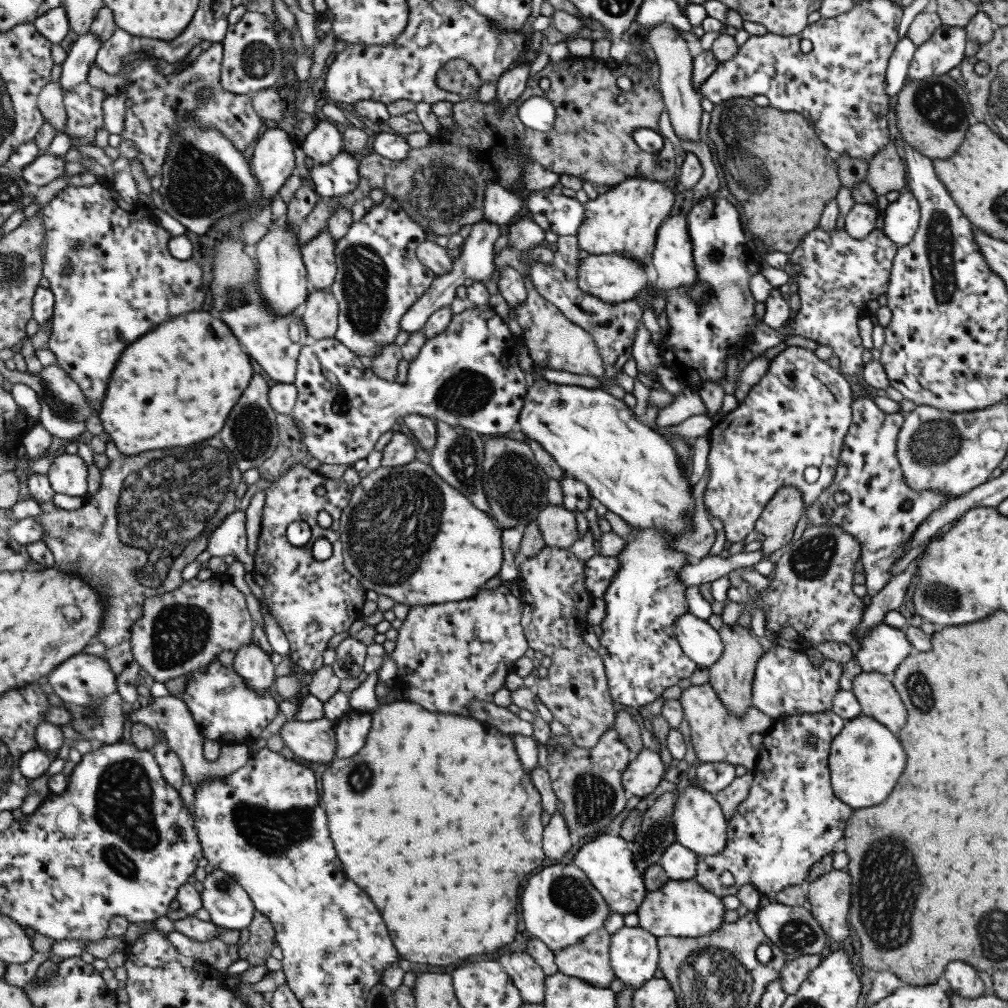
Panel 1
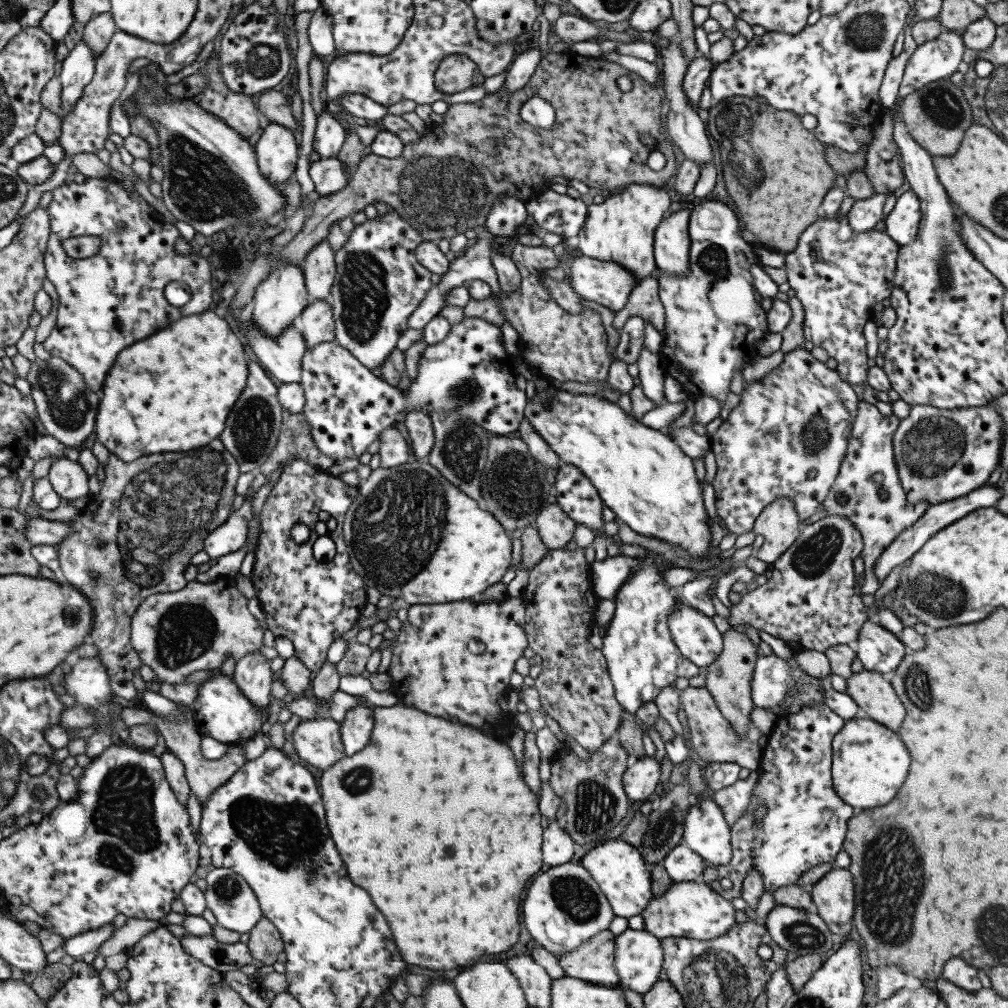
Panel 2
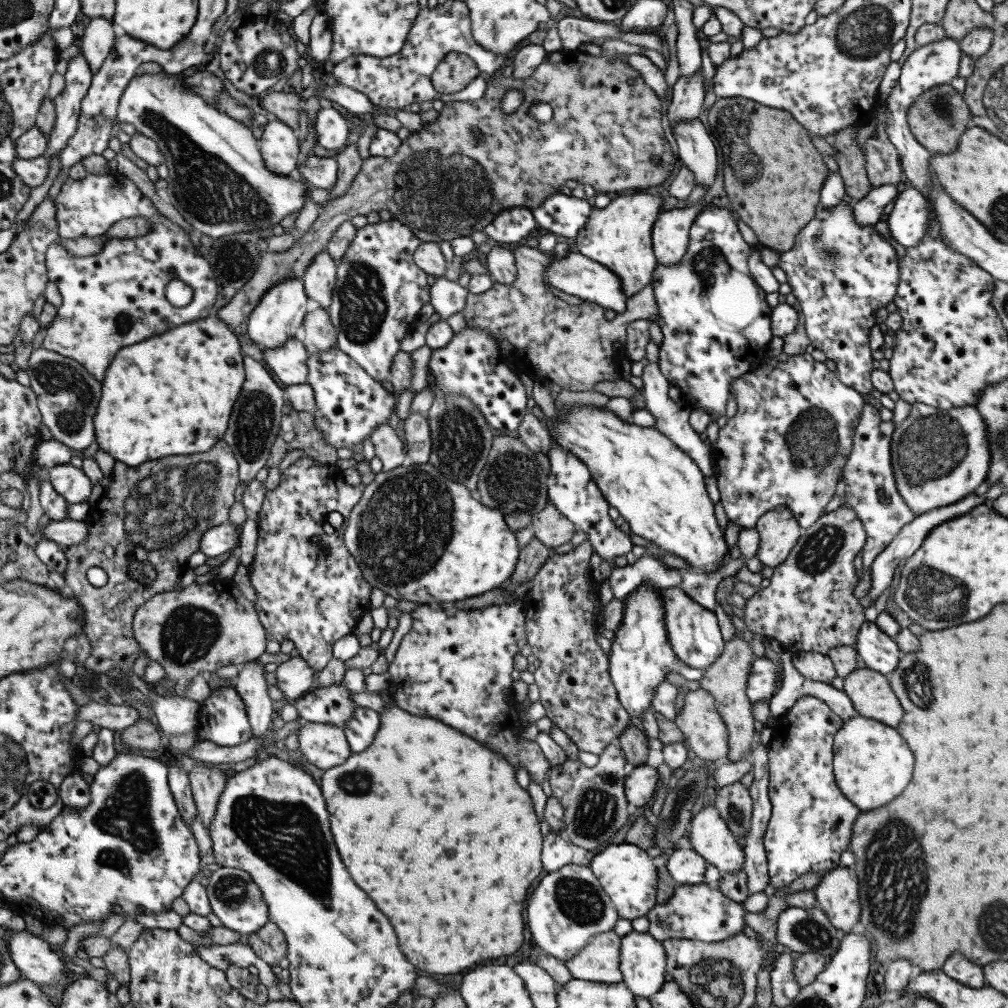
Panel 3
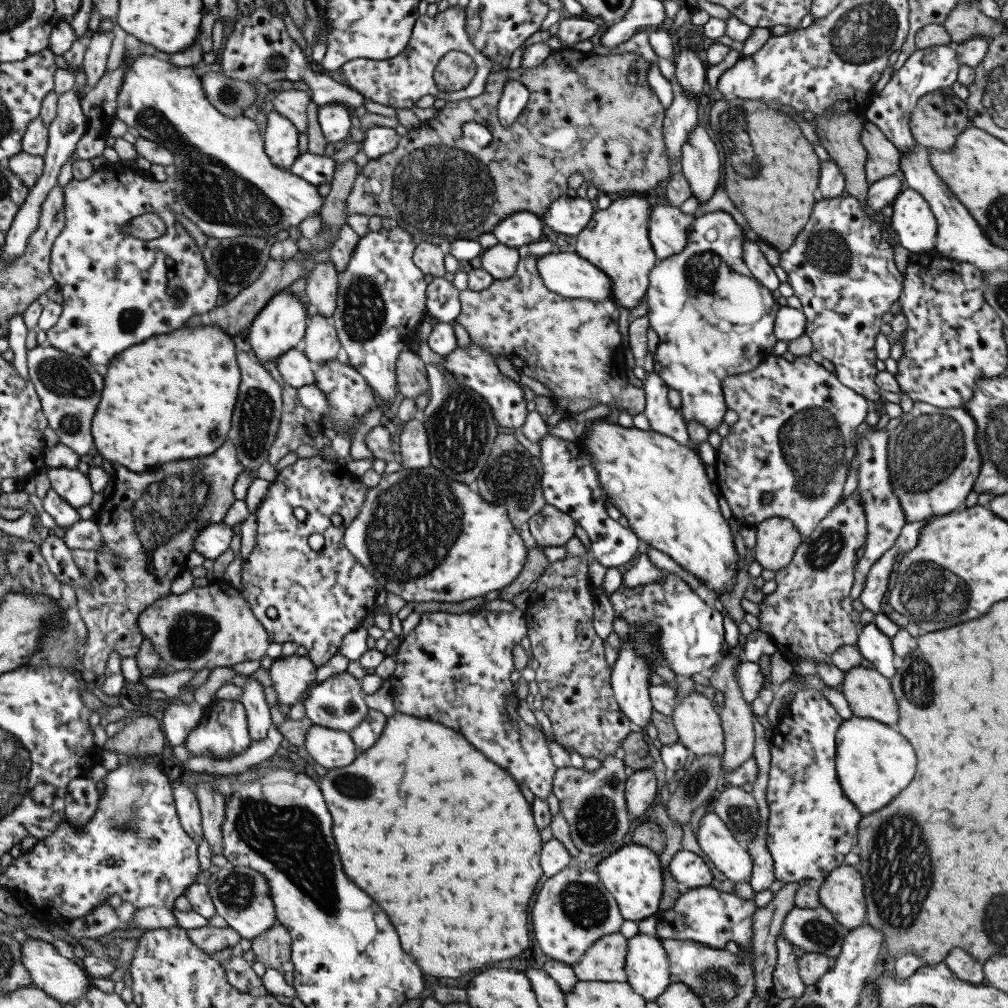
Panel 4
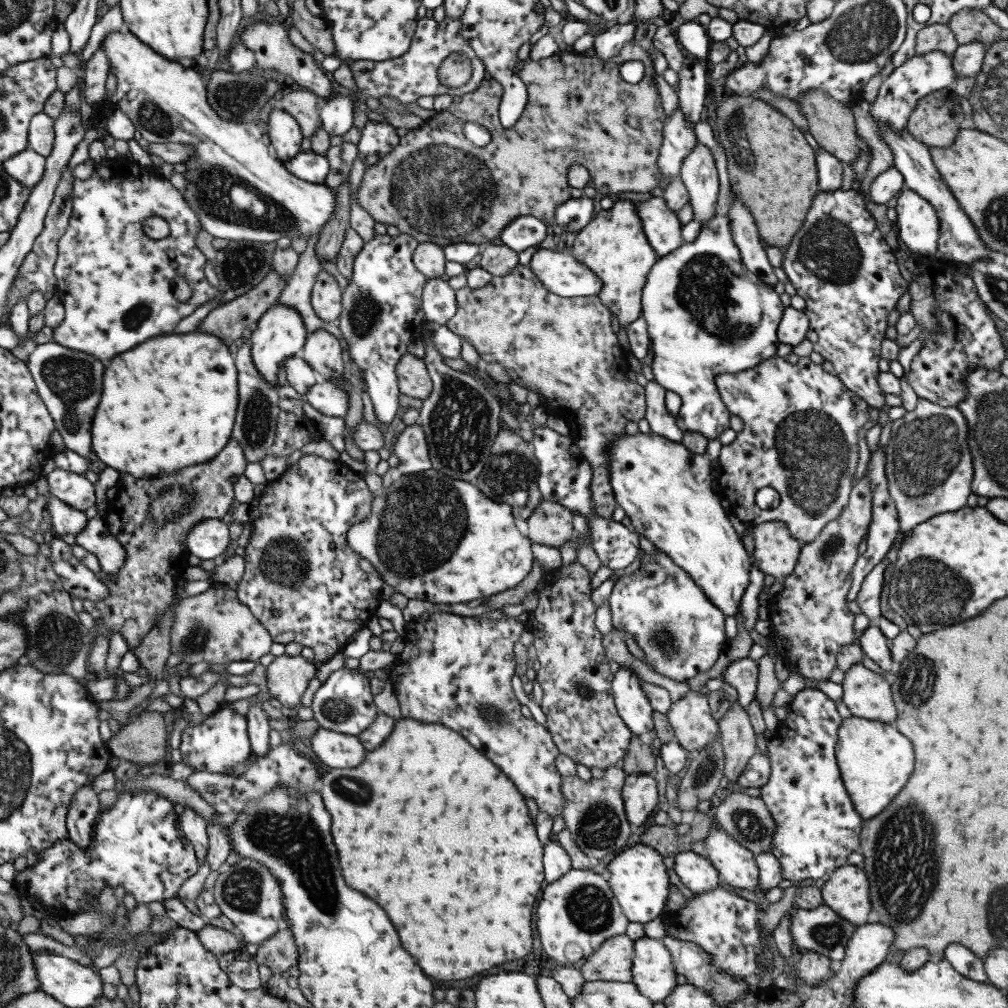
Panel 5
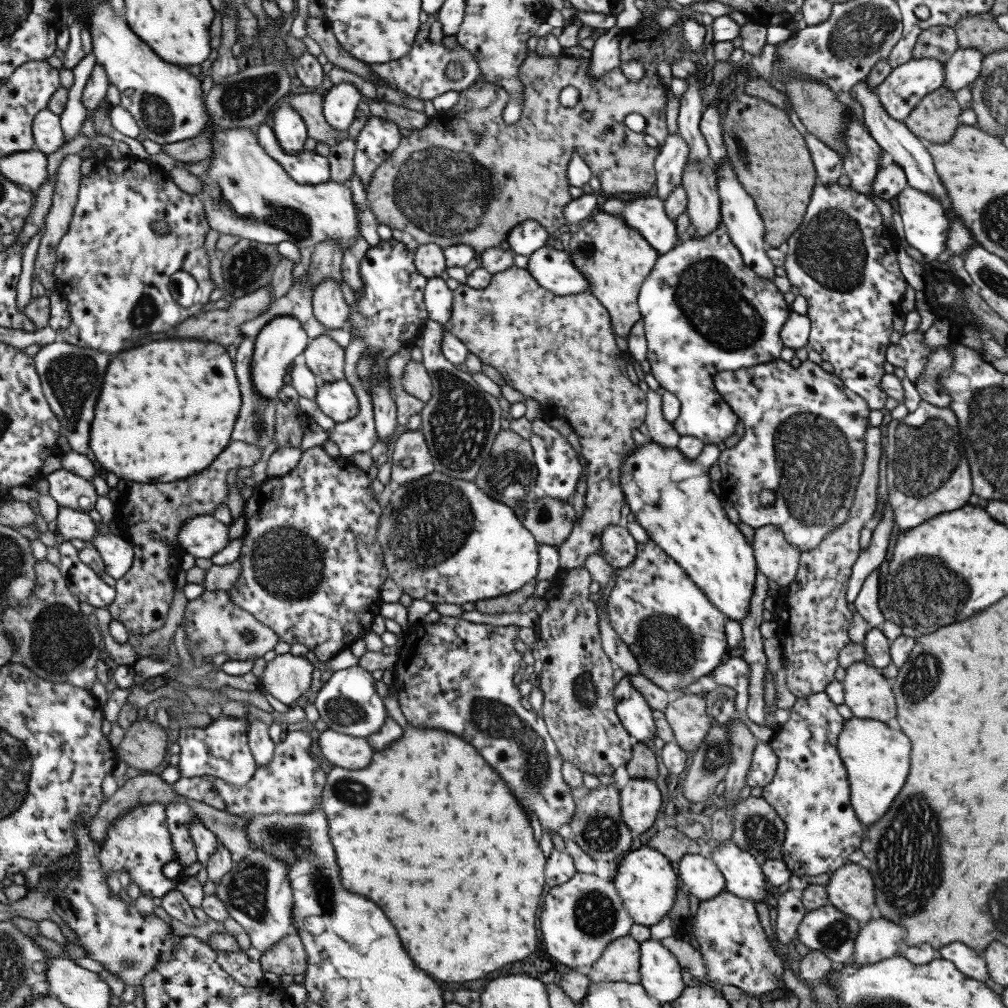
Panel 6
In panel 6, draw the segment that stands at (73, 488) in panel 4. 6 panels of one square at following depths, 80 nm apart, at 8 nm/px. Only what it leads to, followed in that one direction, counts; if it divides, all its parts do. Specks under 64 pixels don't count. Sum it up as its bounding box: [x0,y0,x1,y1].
[46,469,97,513]

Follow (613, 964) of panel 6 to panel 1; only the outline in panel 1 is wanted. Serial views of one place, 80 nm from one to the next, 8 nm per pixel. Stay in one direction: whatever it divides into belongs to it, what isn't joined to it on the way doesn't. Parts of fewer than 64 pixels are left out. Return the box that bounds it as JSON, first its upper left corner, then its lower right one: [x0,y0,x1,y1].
[553,927,614,988]

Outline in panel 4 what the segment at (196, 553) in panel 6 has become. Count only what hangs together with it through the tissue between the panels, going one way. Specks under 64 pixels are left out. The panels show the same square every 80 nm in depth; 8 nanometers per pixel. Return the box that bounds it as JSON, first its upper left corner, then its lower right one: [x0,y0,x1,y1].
[192,522,233,561]

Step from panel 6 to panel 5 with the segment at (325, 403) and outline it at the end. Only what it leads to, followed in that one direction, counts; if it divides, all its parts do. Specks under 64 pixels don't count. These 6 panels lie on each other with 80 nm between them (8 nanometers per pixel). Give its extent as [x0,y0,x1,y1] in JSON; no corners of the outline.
[302,379,347,417]

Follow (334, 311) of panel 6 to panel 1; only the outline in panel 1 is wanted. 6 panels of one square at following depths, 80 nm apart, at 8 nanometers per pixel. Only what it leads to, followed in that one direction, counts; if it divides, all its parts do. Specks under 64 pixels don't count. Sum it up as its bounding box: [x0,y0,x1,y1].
[300,228,336,290]

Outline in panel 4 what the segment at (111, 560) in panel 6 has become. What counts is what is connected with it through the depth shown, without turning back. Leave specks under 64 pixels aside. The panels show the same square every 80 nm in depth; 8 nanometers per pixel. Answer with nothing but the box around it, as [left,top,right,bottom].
[62,517,102,552]

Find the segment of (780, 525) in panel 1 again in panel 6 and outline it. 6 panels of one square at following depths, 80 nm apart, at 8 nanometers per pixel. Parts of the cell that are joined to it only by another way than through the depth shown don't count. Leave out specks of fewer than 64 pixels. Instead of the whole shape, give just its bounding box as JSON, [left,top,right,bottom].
[751,524,800,591]

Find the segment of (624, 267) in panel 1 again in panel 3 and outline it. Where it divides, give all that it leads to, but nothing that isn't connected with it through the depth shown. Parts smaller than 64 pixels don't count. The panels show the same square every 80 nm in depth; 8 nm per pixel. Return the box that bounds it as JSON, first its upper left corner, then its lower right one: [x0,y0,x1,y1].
[545,252,626,313]

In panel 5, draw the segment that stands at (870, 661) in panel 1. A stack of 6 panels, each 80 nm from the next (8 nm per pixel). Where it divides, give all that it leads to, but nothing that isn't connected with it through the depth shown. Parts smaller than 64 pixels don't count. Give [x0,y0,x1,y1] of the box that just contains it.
[856,623,891,672]

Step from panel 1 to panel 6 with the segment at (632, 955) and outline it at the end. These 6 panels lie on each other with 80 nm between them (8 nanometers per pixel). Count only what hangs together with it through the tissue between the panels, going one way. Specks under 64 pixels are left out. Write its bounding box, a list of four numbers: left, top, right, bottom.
[639,940,686,1003]

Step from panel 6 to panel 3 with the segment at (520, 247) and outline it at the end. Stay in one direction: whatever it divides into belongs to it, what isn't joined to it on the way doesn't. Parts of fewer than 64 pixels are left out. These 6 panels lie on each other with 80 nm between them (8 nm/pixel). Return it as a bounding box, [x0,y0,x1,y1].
[482,208,537,247]

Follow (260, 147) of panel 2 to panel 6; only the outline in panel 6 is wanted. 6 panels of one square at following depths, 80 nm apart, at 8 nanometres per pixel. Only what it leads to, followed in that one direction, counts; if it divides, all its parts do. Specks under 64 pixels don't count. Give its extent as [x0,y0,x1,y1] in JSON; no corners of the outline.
[271,105,307,153]

